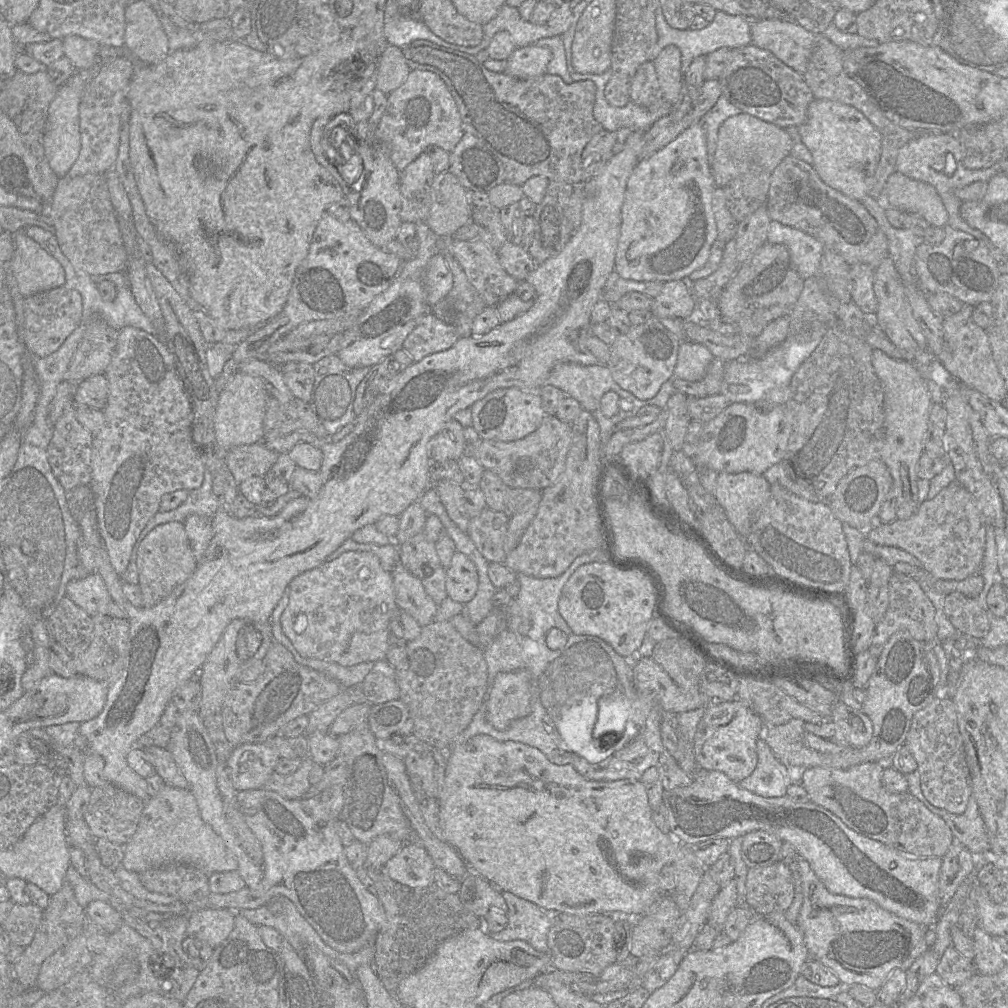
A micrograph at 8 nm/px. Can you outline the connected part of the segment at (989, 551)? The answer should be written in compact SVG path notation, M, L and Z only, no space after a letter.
M987 524L986 526L985 551L979 574L983 578L984 586L981 593L974 599L982 608L988 610L986 597L989 590L993 585L1002 582L997 567L995 530L991 524Z

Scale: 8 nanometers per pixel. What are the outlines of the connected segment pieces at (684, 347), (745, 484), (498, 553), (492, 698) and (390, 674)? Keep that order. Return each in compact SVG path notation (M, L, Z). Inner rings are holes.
M682 341L673 374L679 379L701 381L713 359L714 356L704 345Z
M720 472L714 497L738 535L746 540L770 497L770 483L750 472Z
M488 507L478 516L469 519L466 532L489 562L504 563L504 542L509 519L503 511L493 511Z
M527 670L498 673L486 695L486 719L498 730L507 729L512 722L531 712L531 675Z
M387 660L374 663L360 687L366 697L366 702L373 705L400 698L396 669Z

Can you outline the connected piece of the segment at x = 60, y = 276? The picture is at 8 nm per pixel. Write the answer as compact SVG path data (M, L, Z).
M20 229L13 234L15 252L10 263L10 273L16 280L16 287L21 295L29 297L39 292L44 292L65 284L65 271L62 265L39 243L33 240L25 229Z

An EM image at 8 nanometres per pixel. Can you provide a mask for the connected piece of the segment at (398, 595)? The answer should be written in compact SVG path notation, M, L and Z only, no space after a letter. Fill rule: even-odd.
M400 562L392 571L395 602L399 610L411 615L421 627L434 621L438 605L426 593L421 579L410 573Z

